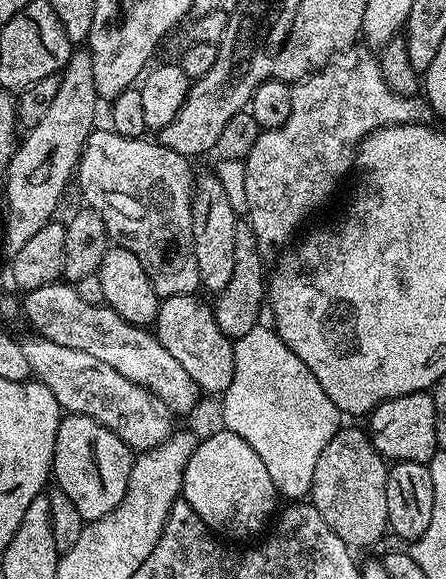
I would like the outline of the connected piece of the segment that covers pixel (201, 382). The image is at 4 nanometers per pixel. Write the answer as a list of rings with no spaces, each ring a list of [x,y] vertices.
[[[186,293],[164,297],[159,303],[159,314],[155,316],[153,326],[155,337],[185,367],[185,375],[193,379],[193,383],[204,394],[221,395],[233,383],[235,374],[235,346],[232,338],[217,327],[215,310],[199,298],[199,295]]]

